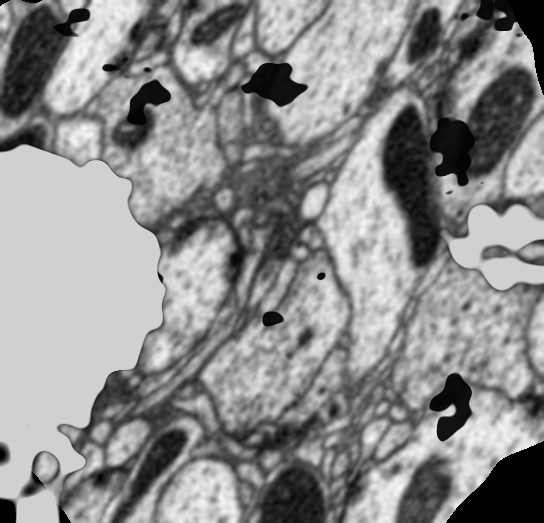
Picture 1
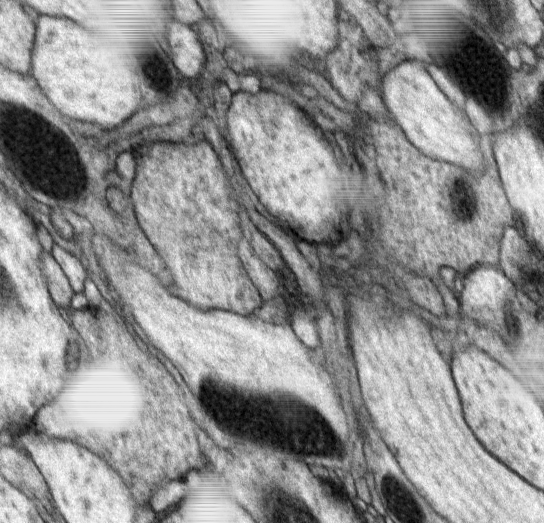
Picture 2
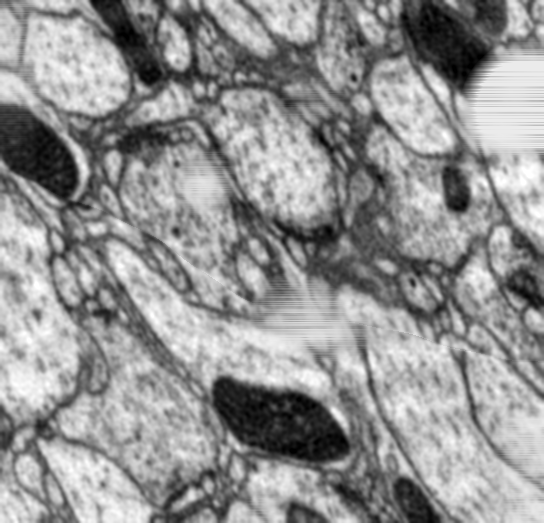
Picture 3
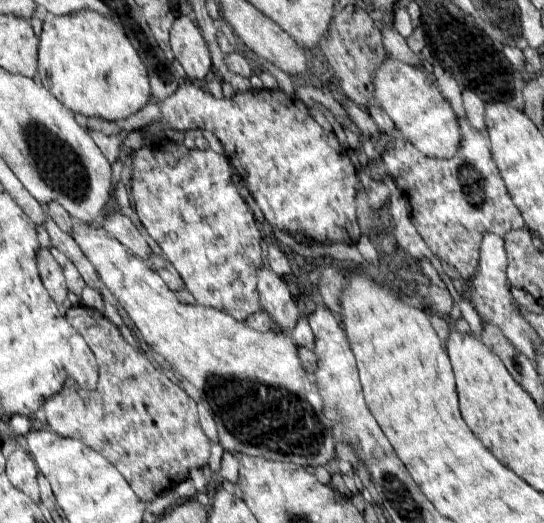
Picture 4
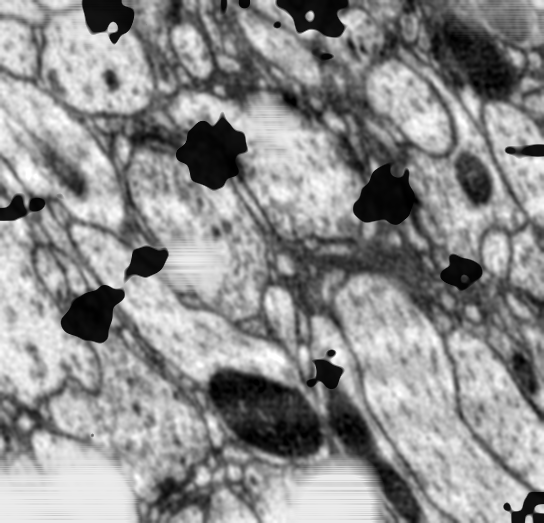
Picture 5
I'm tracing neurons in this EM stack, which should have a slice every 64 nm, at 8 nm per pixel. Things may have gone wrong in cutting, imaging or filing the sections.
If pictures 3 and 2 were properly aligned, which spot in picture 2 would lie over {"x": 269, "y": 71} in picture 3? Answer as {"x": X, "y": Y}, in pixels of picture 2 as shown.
{"x": 282, "y": 76}

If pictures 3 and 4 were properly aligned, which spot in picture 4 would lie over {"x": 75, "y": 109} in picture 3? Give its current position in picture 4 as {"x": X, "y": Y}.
{"x": 88, "y": 114}

